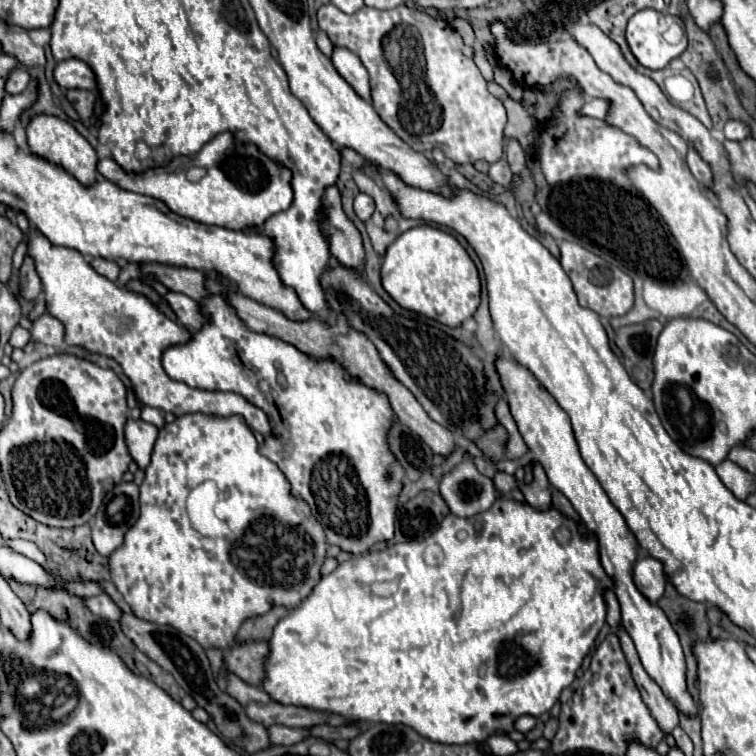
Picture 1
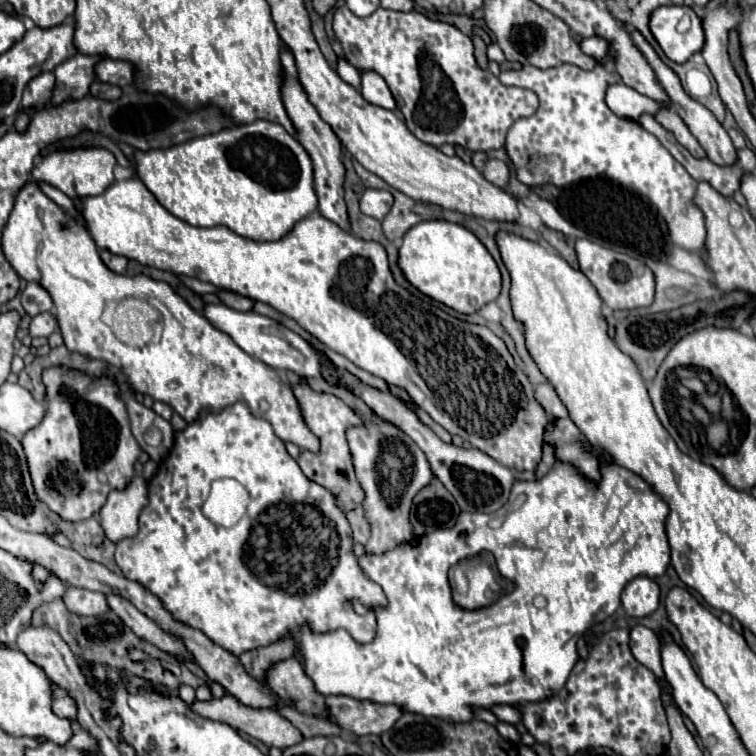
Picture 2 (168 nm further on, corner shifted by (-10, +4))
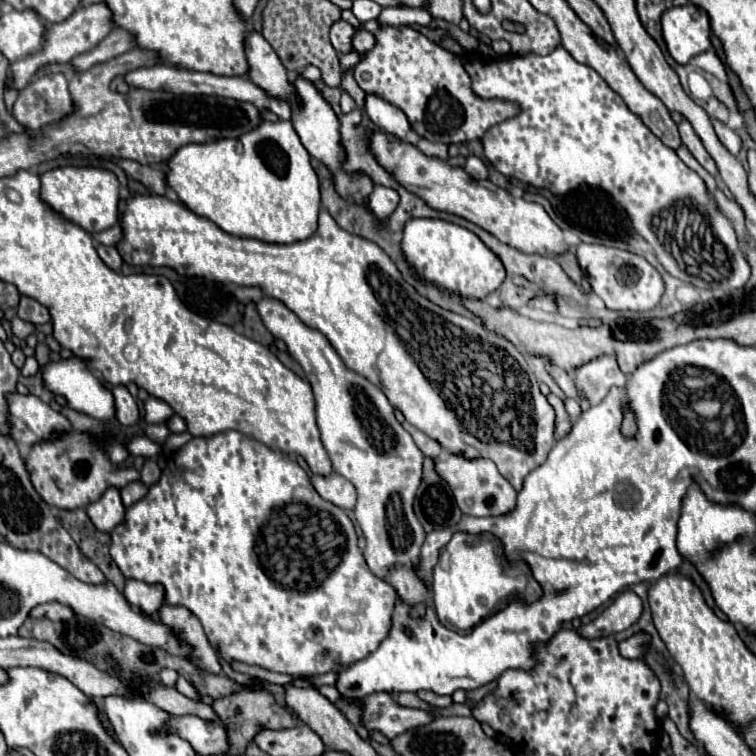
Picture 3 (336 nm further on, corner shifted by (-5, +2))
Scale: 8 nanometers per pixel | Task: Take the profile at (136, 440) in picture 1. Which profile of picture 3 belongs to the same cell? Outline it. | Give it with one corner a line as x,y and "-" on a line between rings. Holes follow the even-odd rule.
115,386
113,388
115,404
117,404
117,420
123,426
133,426
139,422
139,404
137,400
129,394
125,386

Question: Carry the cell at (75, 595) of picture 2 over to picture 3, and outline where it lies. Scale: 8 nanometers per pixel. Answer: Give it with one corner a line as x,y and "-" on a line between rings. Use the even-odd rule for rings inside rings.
49,602
49,604
41,604
35,606
31,610
31,618
49,618
49,620
69,620
73,616
73,610
69,606
61,606
59,602

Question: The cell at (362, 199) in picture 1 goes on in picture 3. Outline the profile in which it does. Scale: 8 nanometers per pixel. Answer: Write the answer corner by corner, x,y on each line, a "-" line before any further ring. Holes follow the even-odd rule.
377,184
369,196
369,208
381,220
389,218
393,214
393,210
397,208
397,204
399,204
397,190
381,186
381,184

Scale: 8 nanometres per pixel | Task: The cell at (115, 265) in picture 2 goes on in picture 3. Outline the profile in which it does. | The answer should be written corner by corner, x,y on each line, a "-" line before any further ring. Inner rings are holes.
99,244
97,246
97,252
99,252
99,256
101,256
101,260
111,268
111,270
119,270
121,268
121,256
119,256
119,252
113,248
113,246
103,246
103,244

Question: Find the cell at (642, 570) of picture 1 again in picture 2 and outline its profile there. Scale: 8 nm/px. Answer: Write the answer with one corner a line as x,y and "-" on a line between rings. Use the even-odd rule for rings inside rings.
638,576
622,592
622,606
628,616
642,618
652,614
660,604
660,586
654,578

